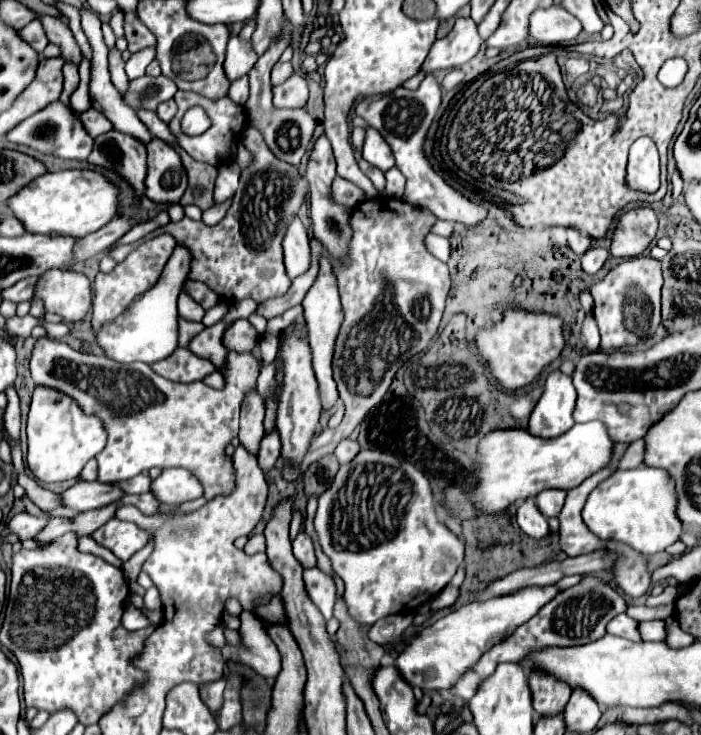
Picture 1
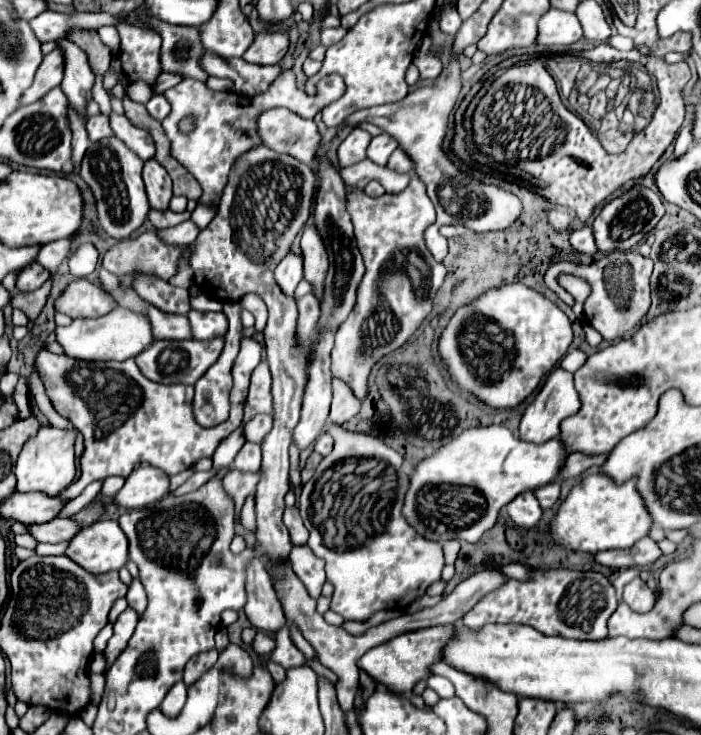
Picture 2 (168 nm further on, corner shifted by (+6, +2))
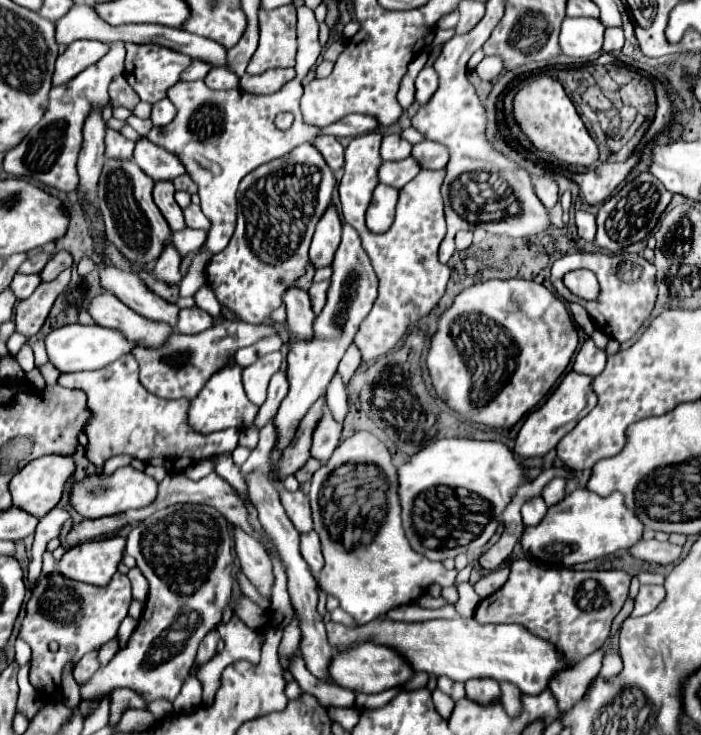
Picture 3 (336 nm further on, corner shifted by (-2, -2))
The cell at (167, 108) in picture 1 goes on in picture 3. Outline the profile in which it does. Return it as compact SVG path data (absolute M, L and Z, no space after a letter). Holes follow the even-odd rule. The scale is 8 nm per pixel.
M164 98L162 102L156 102L152 106L152 114L150 114L150 120L154 126L166 126L174 120L174 114L176 114L176 108L172 106L172 102L168 98Z

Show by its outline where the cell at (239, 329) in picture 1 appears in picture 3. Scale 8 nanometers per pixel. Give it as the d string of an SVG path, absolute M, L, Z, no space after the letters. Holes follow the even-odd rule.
M192 306L192 308L182 308L178 312L178 326L176 330L180 334L200 334L202 330L208 330L210 326L214 326L214 318L200 310L198 306Z

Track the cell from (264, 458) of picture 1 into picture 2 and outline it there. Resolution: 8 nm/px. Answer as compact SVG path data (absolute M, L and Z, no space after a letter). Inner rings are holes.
M260 414L260 416L256 416L254 420L250 420L250 422L244 426L244 436L246 436L246 440L260 444L262 438L270 432L270 422L272 422L272 418L266 416L266 414Z

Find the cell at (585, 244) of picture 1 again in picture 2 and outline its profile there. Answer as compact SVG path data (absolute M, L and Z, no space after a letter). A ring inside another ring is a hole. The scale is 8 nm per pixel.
M552 208L552 210L546 211L550 224L554 226L556 232L566 232L570 228L570 222L572 222L572 216L564 210L558 210L558 208Z

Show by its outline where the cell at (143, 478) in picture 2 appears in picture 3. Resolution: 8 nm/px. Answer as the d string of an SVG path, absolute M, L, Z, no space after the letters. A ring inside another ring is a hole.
M122 466L114 474L96 472L92 476L86 476L72 484L72 490L68 494L68 504L86 520L96 520L104 516L114 516L126 510L144 508L154 502L158 494L158 482L150 476L146 476L140 470L134 470L132 466Z

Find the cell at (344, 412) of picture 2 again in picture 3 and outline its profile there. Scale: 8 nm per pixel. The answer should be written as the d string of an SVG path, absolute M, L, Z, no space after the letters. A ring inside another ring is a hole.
M352 342L352 346L346 350L346 354L344 354L344 358L340 360L340 366L338 366L338 372L340 372L342 380L344 380L344 384L350 382L352 374L354 374L356 368L360 366L360 362L362 362L362 354L358 354L358 348L356 348L354 342Z

